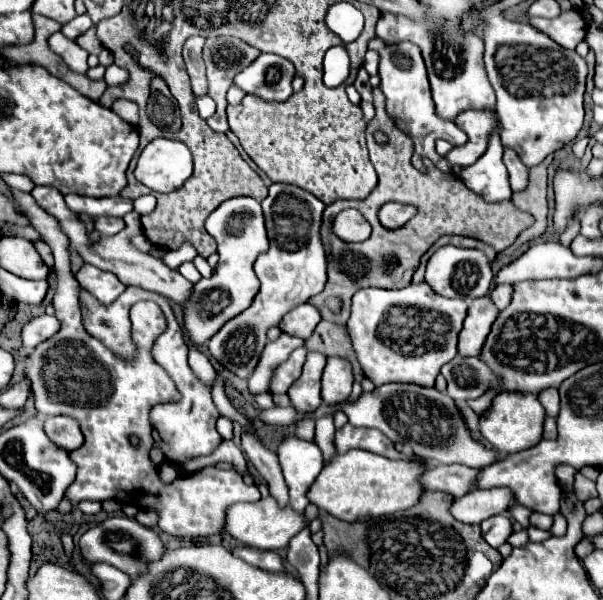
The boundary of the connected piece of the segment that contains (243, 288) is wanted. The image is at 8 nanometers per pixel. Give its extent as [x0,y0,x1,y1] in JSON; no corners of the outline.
[181,198,269,346]

